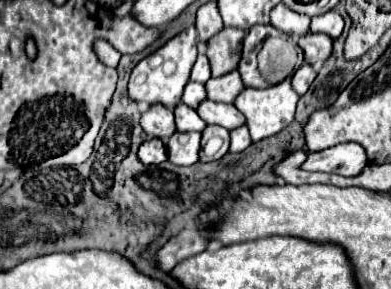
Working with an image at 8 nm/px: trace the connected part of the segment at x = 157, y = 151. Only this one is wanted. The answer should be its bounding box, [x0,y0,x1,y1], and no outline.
[139,139,167,165]

